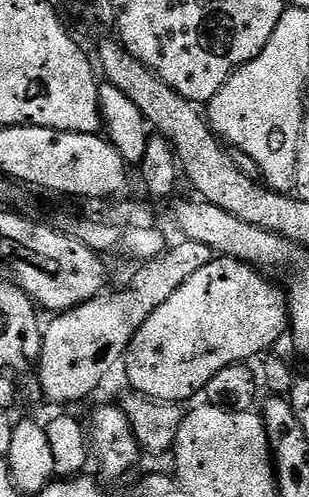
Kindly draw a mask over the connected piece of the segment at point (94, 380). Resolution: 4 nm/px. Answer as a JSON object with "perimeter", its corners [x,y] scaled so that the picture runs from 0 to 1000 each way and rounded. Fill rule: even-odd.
{"perimeter":[[[589,481],[511,519],[469,523],[421,577],[311,594],[291,606],[191,628],[139,664],[139,694],[117,753],[146,799],[168,811],[239,811],[298,793],[343,755],[398,724],[417,690],[498,622],[547,602],[641,541],[663,539],[699,507],[625,481]]]}

